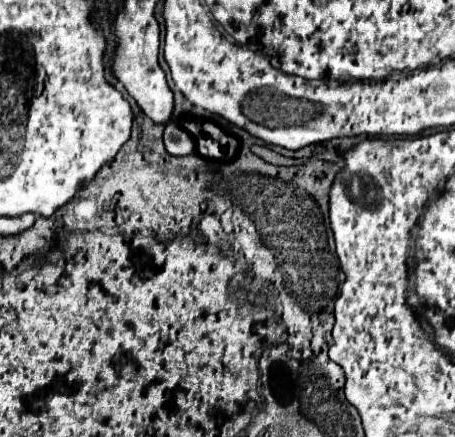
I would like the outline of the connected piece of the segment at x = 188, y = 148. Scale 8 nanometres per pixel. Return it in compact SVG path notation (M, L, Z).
M175 121L165 125L163 141L165 141L165 149L167 149L169 155L183 157L183 155L193 155L195 153L195 141L191 139L191 135L187 131L177 127Z

